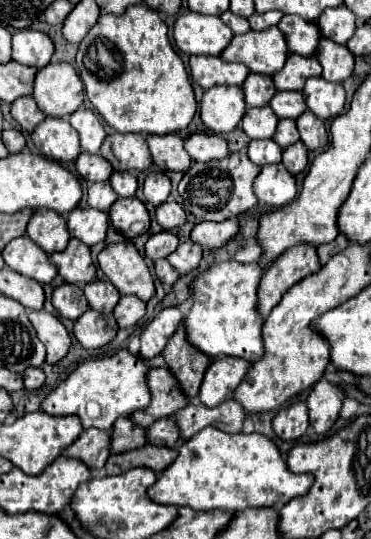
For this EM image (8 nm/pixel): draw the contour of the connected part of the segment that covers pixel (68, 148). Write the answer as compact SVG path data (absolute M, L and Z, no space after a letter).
M47 117L31 133L31 139L41 155L59 163L75 161L81 153L77 131L67 123L67 119Z

